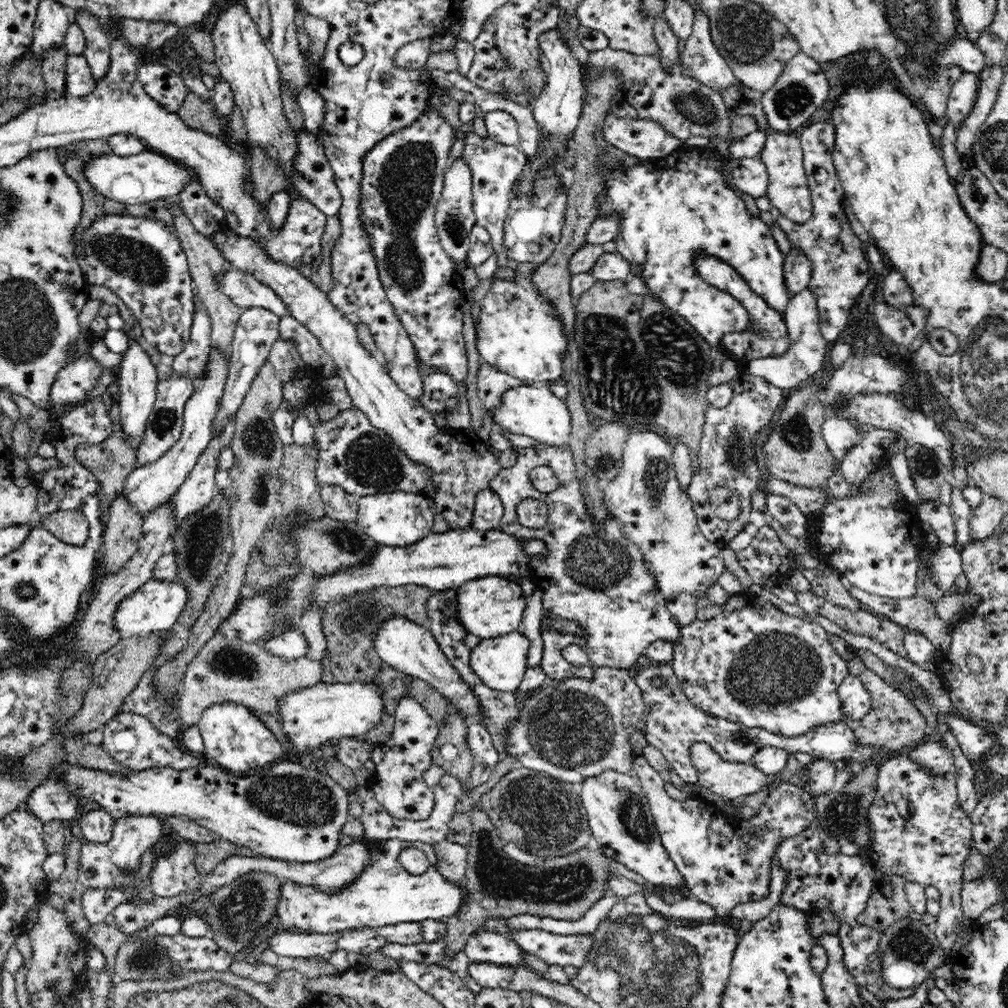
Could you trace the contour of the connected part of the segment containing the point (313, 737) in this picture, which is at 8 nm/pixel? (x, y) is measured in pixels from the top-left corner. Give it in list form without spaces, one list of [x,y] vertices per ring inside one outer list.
[[[320,681],[299,692],[288,693],[279,702],[279,720],[282,730],[294,752],[298,756],[307,757],[309,752],[320,747],[325,742],[335,742],[336,738],[350,736],[361,738],[376,725],[383,716],[383,687],[379,682],[324,683]]]

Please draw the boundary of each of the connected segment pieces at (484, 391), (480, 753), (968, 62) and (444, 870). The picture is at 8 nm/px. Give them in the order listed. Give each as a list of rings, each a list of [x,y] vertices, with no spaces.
[[[481,361],[477,371],[478,396],[482,404],[490,410],[496,410],[500,406],[502,395],[506,390],[535,384],[518,380],[504,372],[498,372],[491,364]]]
[[[468,723],[468,732],[466,732],[466,743],[470,748],[471,754],[475,759],[475,764],[484,764],[489,768],[494,768],[501,762],[501,756],[498,755],[494,747],[491,734],[482,723]]]
[[[955,38],[948,45],[946,53],[939,54],[936,63],[944,63],[944,67],[960,67],[963,72],[979,74],[986,67],[986,57],[979,53],[974,42],[968,39]]]
[[[448,838],[442,842],[432,844],[437,854],[437,869],[444,878],[452,883],[465,883],[468,847],[456,844]]]

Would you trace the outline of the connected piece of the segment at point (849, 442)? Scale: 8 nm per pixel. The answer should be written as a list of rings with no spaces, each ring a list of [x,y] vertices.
[[[827,416],[822,426],[822,433],[831,453],[835,455],[836,462],[842,462],[844,454],[850,448],[858,446],[862,440],[862,431],[851,424],[849,420],[840,417]]]

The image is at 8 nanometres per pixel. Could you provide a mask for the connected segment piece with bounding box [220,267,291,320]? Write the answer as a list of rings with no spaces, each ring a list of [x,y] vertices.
[[[231,267],[220,280],[222,293],[232,299],[232,303],[242,311],[246,309],[265,309],[276,314],[281,320],[290,318],[288,306],[276,290],[268,284],[260,282],[254,276],[244,274],[243,271],[233,270]]]

